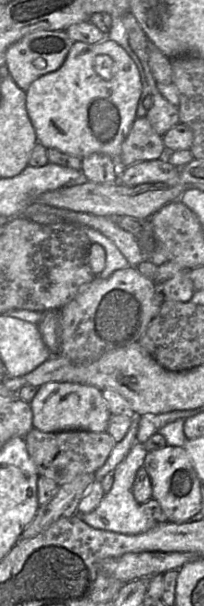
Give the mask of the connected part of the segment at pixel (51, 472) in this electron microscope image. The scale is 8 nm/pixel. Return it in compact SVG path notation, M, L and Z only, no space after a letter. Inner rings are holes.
M36 428L24 440L38 474L53 480L58 486L71 482L80 474L95 473L105 463L117 443L108 432L42 432Z

